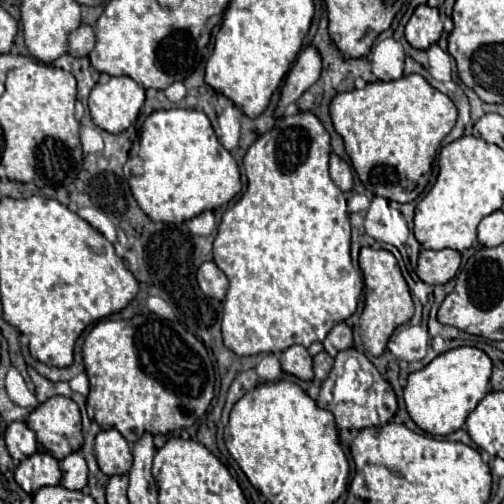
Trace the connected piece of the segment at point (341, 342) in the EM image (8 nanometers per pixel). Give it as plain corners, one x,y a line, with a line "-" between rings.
345,323
335,325
335,327
329,331
329,335
325,337
323,347
325,347
325,351
327,351
331,357
335,357
335,355
337,355
339,351
343,351
343,349
353,347
353,333
351,333
351,329
349,329

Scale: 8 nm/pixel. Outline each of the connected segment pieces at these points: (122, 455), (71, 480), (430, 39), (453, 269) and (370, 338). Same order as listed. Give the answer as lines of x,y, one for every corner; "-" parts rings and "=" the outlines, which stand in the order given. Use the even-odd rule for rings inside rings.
117,429
109,431
99,431
95,437
95,457
99,469
113,477
113,475
123,475
131,467
131,451
127,441
117,433
=
71,453
59,465
63,471
61,485
65,489
77,489
77,491
85,489
85,485
87,485
87,463
79,453
=
419,5
405,25
405,39
413,49
429,49
443,33
439,11
429,5
=
455,249
441,251
421,251
417,275
429,285
443,285
451,281
461,265
461,253
=
363,247
359,253
359,267
365,284
365,307
361,313
361,341
367,353
381,355
395,327
407,323
413,317
415,307
413,307
409,287
401,275
401,269
393,253
385,249

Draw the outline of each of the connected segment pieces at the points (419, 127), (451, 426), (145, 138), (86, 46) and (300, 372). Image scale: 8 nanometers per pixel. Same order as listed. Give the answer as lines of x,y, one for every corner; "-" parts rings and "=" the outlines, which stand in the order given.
405,75
397,81
375,81
363,89
353,89
337,95
331,101
331,119
335,131
343,137
345,151
363,187
387,201
409,203
417,199
431,179
431,165
443,137
453,129
457,109
453,101
441,91
433,89
421,75
=
457,347
437,355
427,367
407,377
403,399
409,417
429,435
449,435
465,425
467,415
489,391
491,359
477,347
=
195,109
153,111
129,151
125,179
143,213
163,223
185,223
241,193
237,161
215,137
207,115
=
81,23
77,29
73,29
73,33
68,36
68,53
73,57
85,57
95,45
95,33
91,25
=
293,345
289,349
285,349
279,357
281,361
281,369
297,379
303,381
311,381
313,379
313,367
311,367
311,355
307,353
305,347
301,345

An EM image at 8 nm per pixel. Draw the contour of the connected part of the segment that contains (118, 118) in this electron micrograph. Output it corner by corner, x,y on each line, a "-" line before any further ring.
119,76
111,77
107,83
97,83
89,95
89,109
91,109
91,119
93,123
107,131
107,133
121,133
129,125
135,123
139,109
145,101
145,89
137,85
131,77

